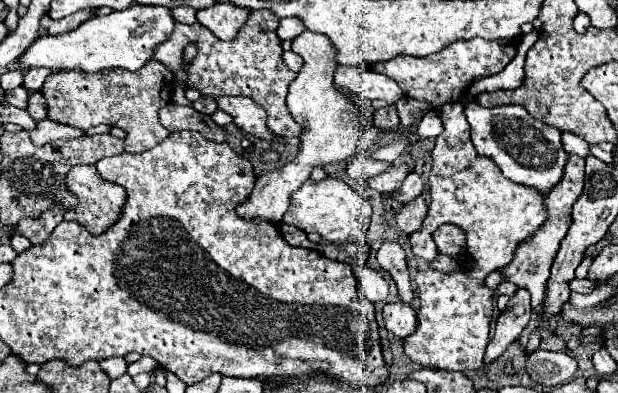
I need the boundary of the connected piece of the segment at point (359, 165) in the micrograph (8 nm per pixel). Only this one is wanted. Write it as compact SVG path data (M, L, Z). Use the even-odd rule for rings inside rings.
M355 157L347 163L347 175L351 179L367 179L367 177L373 177L373 175L379 175L381 171L385 171L389 167L389 163L379 163L375 159L369 159L369 157Z

